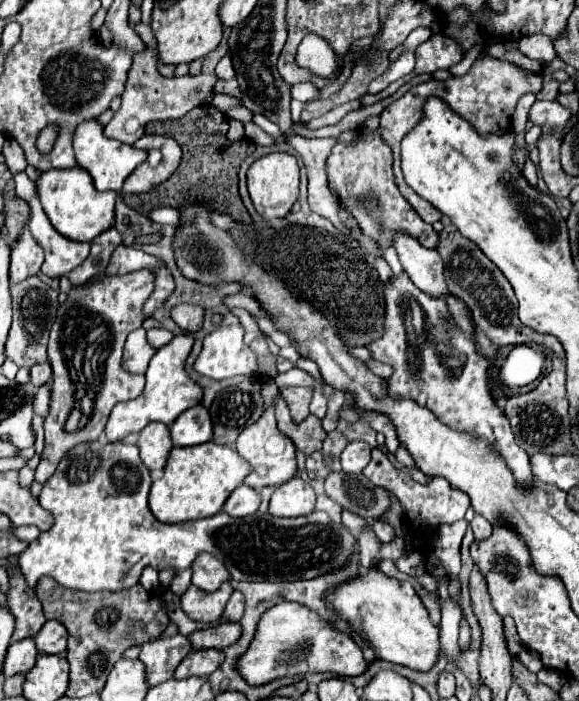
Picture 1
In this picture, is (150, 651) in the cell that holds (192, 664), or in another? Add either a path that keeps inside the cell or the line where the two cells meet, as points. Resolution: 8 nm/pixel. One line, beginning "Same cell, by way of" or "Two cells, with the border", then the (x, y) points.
Two cells, with the border (174, 678), (175, 669), (179, 666), (179, 663), (181, 663), (181, 661), (185, 659), (185, 657), (187, 657), (187, 655), (193, 650)

